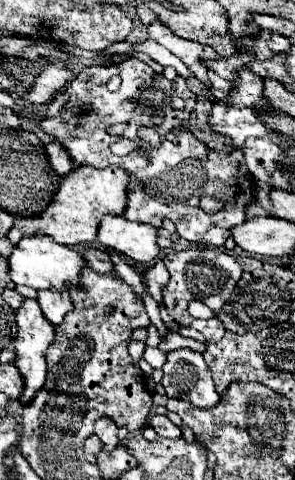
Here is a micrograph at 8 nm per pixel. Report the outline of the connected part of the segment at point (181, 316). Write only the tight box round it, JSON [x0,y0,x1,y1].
[163,249,243,341]

